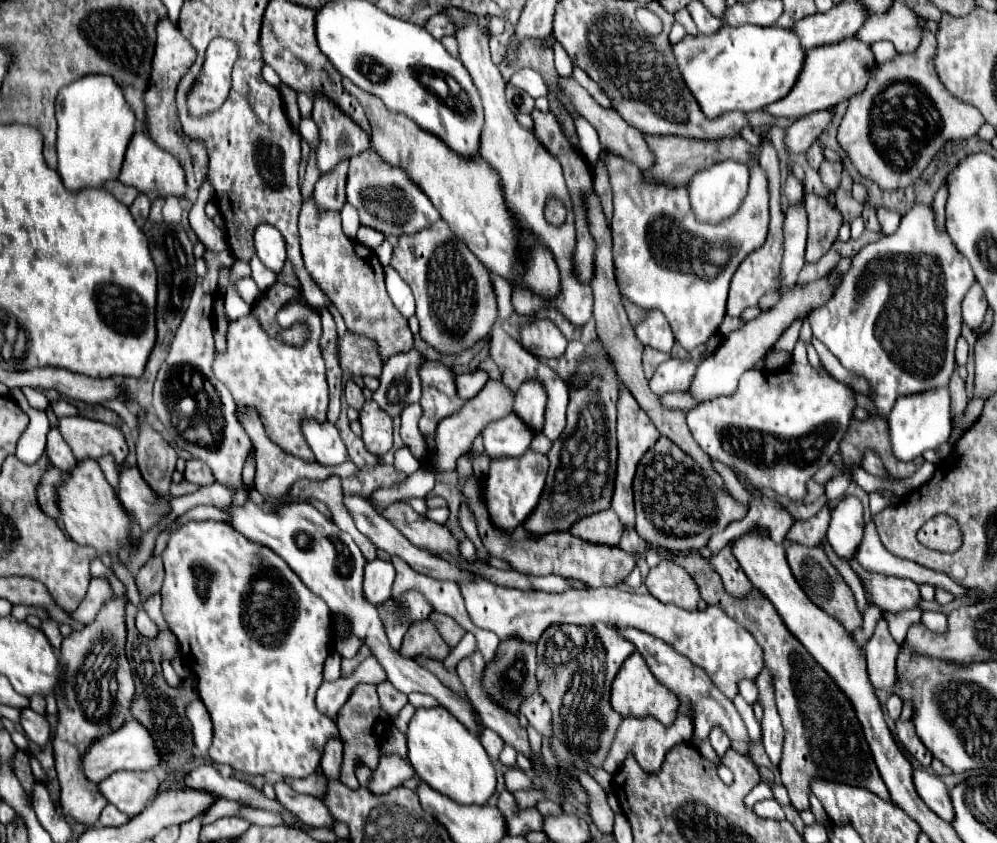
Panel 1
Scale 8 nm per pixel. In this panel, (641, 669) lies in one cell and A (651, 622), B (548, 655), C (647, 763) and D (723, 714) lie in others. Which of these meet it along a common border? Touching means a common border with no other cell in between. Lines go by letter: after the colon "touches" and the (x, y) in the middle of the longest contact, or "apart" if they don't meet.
A: apart
B: touches (612, 682)
C: touches (655, 717)
D: touches (656, 677)

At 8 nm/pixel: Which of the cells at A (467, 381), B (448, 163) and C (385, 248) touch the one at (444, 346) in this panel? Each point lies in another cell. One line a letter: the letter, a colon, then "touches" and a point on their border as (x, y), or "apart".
A: apart
B: touches (464, 244)
C: touches (391, 255)

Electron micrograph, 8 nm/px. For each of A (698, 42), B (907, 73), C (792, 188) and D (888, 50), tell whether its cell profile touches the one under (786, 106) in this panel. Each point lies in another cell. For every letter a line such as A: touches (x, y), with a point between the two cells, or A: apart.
A: touches (794, 84)
B: touches (867, 84)
C: apart
D: touches (873, 53)

